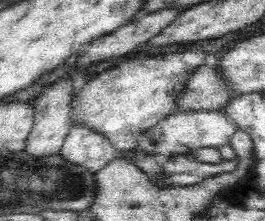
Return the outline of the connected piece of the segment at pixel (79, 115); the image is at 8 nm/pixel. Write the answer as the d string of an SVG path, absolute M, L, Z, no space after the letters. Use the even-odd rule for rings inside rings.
M195 48L183 52L157 55L156 57L127 58L118 66L93 76L93 79L77 83L71 98L71 119L68 121L71 122L71 127L87 126L87 129L101 134L113 144L117 153L136 149L135 143L147 127L153 127L161 119L173 114L172 108L175 107L176 97L180 95L191 71L195 71L195 67L201 67L211 60L209 54L205 54L202 49Z

